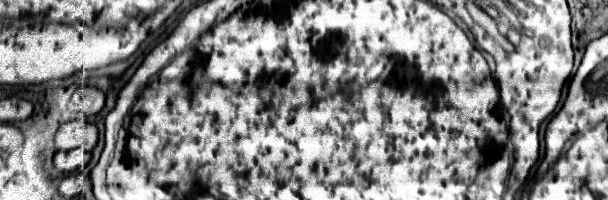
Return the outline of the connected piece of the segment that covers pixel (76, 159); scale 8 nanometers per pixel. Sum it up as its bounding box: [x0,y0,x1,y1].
[54,150,90,174]

